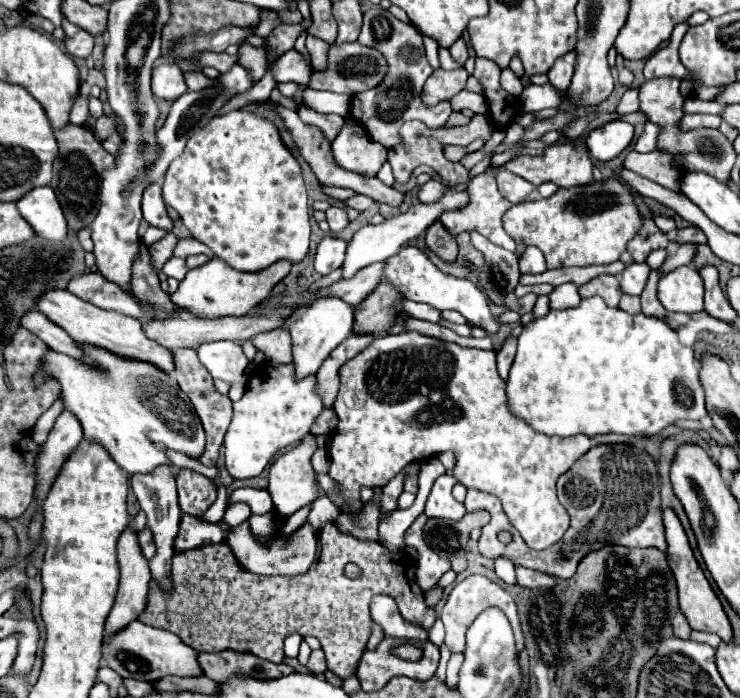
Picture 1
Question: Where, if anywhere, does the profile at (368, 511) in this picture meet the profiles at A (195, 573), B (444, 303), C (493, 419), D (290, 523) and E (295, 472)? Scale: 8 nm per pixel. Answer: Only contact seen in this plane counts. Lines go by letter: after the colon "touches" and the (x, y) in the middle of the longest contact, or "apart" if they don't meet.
A: touches (354, 535)
B: apart
C: touches (353, 513)
D: apart
E: apart

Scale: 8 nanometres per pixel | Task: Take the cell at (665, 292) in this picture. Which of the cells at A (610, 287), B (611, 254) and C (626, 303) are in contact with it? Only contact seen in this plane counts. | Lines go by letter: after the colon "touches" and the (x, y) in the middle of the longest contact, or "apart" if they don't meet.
A: apart
B: apart
C: apart

